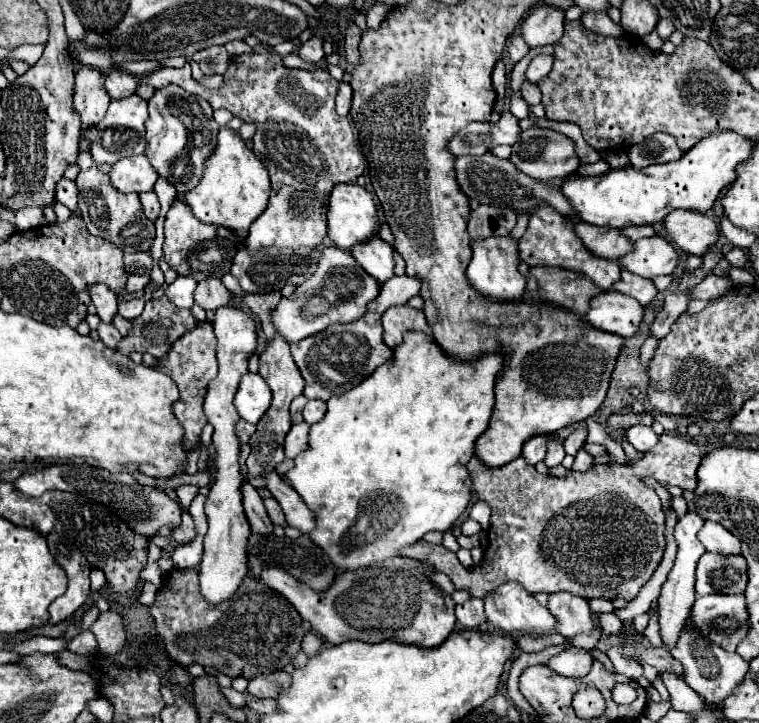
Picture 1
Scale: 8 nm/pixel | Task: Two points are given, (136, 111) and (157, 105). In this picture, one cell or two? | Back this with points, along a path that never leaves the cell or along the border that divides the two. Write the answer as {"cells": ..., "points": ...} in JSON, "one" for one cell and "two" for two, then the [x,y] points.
{"cells":"two","points":[[144,153],[146,149],[146,139],[144,135],[145,123],[148,121],[149,118],[148,101]]}

